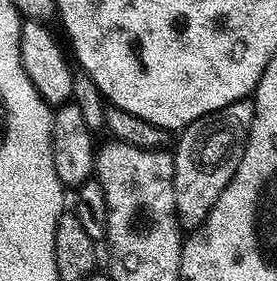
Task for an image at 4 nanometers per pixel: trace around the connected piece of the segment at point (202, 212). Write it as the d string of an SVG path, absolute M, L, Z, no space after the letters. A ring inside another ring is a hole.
M242 100L219 108L180 131L177 150L173 155L173 187L177 220L186 231L192 232L207 220L209 210L219 200L223 188L235 176L239 160L243 160L245 145L253 123L252 101Z

